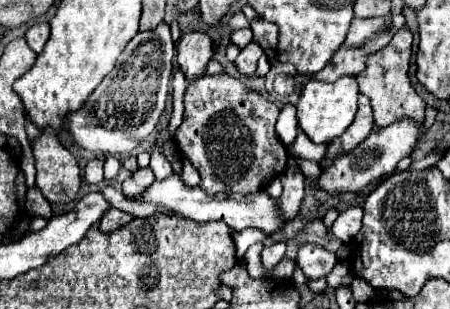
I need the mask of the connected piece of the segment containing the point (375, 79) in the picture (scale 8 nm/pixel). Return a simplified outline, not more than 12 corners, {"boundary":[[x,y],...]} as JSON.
{"boundary":[[412,32],[368,56],[358,74],[384,128],[424,122],[424,100],[408,78]]}

